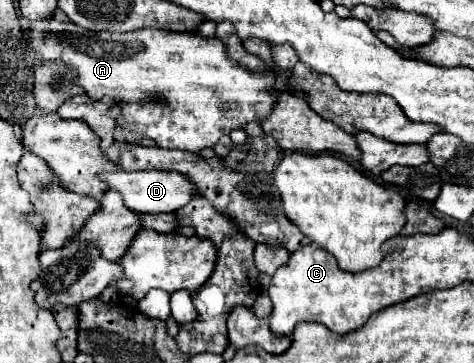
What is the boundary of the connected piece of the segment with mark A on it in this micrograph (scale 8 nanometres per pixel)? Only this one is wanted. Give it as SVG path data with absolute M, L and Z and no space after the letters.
M44 19L44 21L34 21L28 29L28 35L30 35L30 47L34 49L34 55L36 55L36 61L38 63L44 63L44 61L60 61L64 65L68 65L68 69L74 71L74 81L76 85L80 85L88 97L92 99L102 99L104 95L112 97L120 109L122 109L122 115L118 117L118 125L122 125L124 129L132 131L132 133L142 133L144 137L150 137L152 141L158 143L158 147L164 147L164 149L182 149L182 151L192 151L192 153L198 153L206 147L214 147L216 141L222 137L222 135L228 135L232 129L238 129L238 127L244 127L246 123L250 121L256 121L256 117L264 119L276 97L272 97L272 91L276 89L274 87L274 73L270 75L252 75L248 69L244 69L242 65L238 65L236 61L228 59L226 53L224 53L224 45L220 43L220 39L216 37L210 37L210 39L204 39L200 35L194 35L194 33L172 33L172 31L162 31L162 29L138 29L138 31L130 31L130 33L92 33L92 31L86 31L86 29L80 29L78 25L74 23L60 23L60 21L54 21L54 19Z

